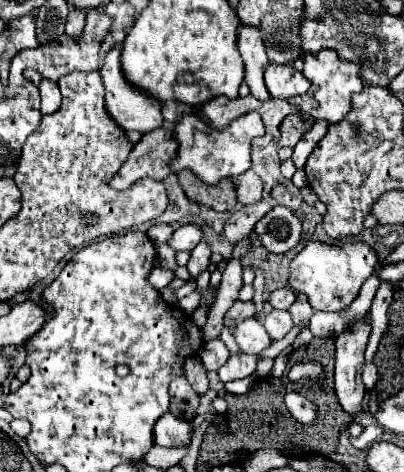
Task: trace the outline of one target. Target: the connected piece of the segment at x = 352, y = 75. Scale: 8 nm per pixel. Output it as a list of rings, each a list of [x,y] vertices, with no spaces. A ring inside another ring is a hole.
[[[322,48],[318,54],[310,54],[304,58],[304,76],[316,84],[314,100],[318,102],[318,108],[312,110],[312,116],[316,120],[328,120],[328,122],[340,122],[352,108],[352,96],[354,92],[360,92],[362,80],[358,76],[358,64],[354,62],[344,62],[338,58],[338,54],[330,48]]]

